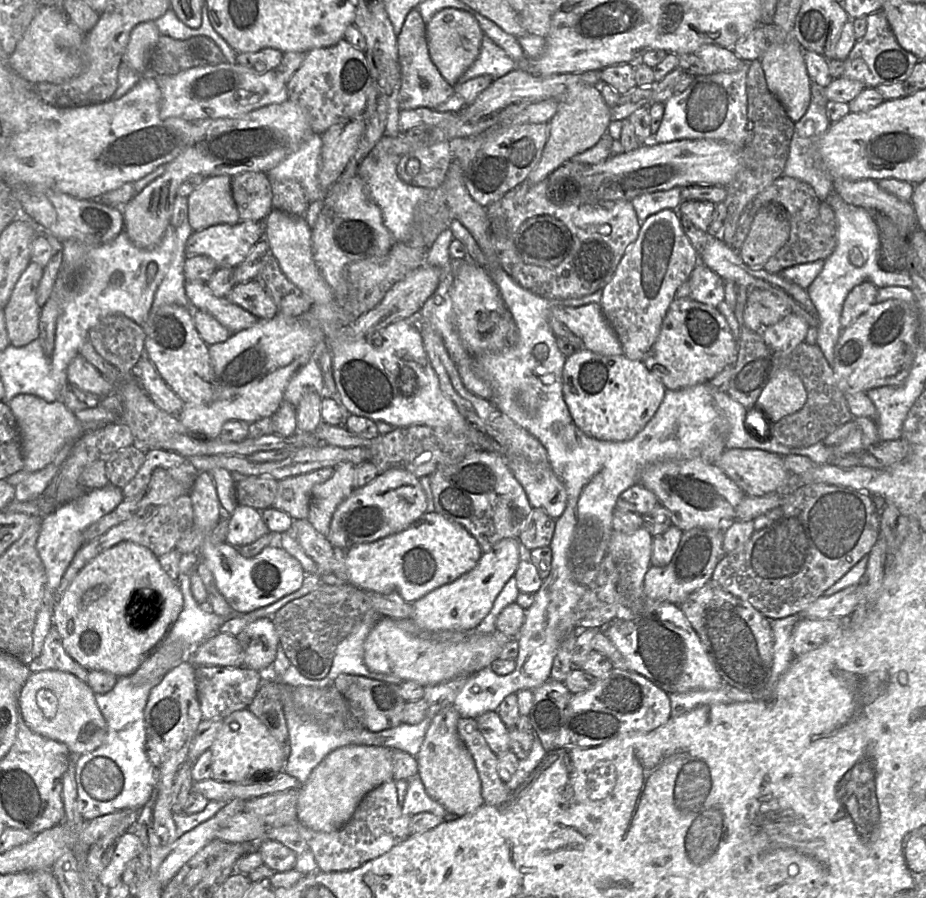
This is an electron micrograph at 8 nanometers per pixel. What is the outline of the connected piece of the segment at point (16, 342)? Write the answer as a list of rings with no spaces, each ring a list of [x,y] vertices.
[[[30,261],[4,307],[6,330],[11,346],[25,346],[39,336],[41,307],[37,303],[37,289],[42,274],[43,268]]]

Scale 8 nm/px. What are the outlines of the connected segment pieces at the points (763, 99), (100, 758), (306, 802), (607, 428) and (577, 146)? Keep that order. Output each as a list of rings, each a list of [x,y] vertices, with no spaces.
[[[760,60],[752,61],[746,78],[748,131],[747,140],[741,149],[741,169],[735,179],[726,187],[727,195],[723,201],[727,208],[724,229],[721,240],[732,246],[740,216],[746,206],[762,191],[768,188],[775,180],[785,174],[789,144],[793,134],[794,123],[787,116],[784,107],[769,91]]]
[[[189,553],[181,556],[177,583],[183,595],[184,605],[162,645],[134,673],[117,677],[116,684],[109,692],[103,694],[94,693],[97,706],[107,722],[108,730],[105,740],[99,747],[78,756],[76,760],[75,780],[77,795],[80,803],[80,813],[85,820],[92,820],[127,808],[141,810],[150,800],[158,781],[157,767],[149,761],[145,750],[147,733],[144,721],[144,708],[150,692],[173,667],[186,660],[186,655],[194,647],[218,633],[219,627],[227,619],[232,619],[238,615],[238,612],[234,611],[228,617],[222,617],[213,611],[203,609],[201,604],[196,602],[191,592],[190,575],[193,570],[196,570],[198,560],[198,553]]]
[[[348,745],[329,753],[299,788],[298,821],[317,832],[342,828],[362,799],[373,789],[394,780],[393,750],[385,746]]]
[[[575,351],[563,369],[562,393],[574,424],[599,441],[625,442],[633,439],[661,406],[666,390],[642,362],[621,356],[601,356]]]
[[[574,85],[570,87],[564,101],[557,102],[556,113],[548,122],[548,139],[538,164],[515,190],[529,189],[573,156],[592,148],[607,132],[611,120],[611,109],[604,102],[599,86]]]

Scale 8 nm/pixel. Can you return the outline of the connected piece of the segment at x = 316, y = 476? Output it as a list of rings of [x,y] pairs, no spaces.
[[[324,467],[279,480],[271,508],[287,513],[294,520],[307,519],[312,488],[327,481],[333,475],[334,468]]]

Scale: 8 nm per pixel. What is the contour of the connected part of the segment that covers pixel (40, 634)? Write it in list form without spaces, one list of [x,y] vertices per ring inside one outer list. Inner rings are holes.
[[[108,484],[102,489],[91,490],[85,495],[62,505],[55,512],[44,518],[37,540],[37,550],[46,571],[47,587],[33,629],[33,658],[41,655],[45,638],[53,626],[55,592],[76,553],[85,545],[83,532],[104,515],[112,512],[123,499],[122,488]]]

